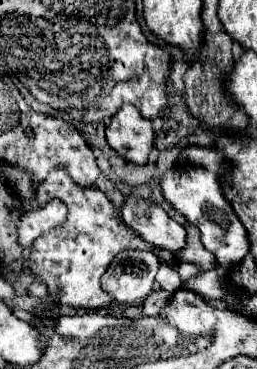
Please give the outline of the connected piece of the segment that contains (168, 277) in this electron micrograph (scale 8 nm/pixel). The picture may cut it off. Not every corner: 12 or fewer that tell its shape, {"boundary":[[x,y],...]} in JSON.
{"boundary":[[160,265],[156,281],[170,293],[182,287],[178,273]]}

